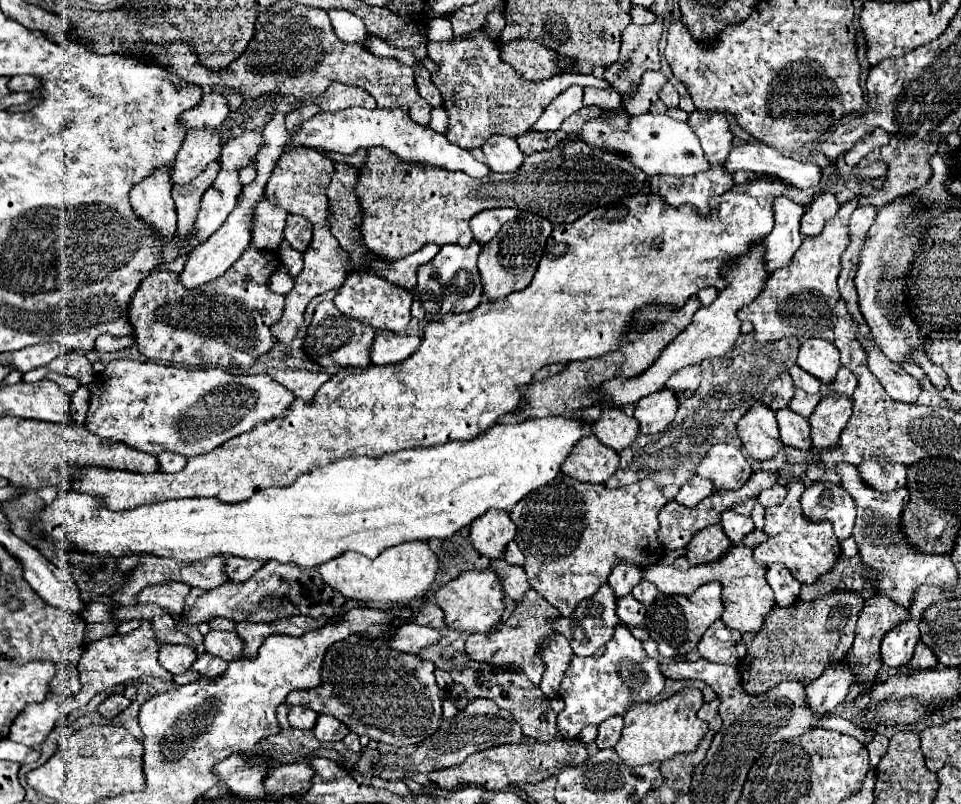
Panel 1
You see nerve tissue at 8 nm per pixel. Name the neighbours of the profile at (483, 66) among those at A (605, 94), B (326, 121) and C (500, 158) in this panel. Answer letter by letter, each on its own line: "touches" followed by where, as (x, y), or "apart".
A: touches (596, 87)
B: touches (455, 143)
C: touches (499, 134)

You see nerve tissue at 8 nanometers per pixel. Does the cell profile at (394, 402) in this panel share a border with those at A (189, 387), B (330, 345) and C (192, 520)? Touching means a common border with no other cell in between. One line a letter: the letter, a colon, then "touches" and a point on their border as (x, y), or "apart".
A: touches (246, 432)
B: touches (355, 366)
C: touches (273, 486)

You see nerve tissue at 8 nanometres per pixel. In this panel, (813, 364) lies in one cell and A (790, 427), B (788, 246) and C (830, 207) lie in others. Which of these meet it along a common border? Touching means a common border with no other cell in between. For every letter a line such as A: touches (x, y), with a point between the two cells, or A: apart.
A: apart
B: apart
C: apart

